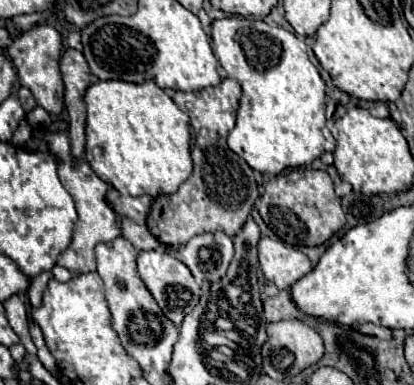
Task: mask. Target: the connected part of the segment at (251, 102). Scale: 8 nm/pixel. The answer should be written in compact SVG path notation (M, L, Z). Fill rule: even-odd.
M225 17L211 23L211 45L221 67L243 89L237 123L227 143L251 169L277 175L289 167L309 165L321 153L335 150L336 141L325 128L325 114L334 113L341 104L341 91L325 82L307 57L307 45L301 39L261 19Z

